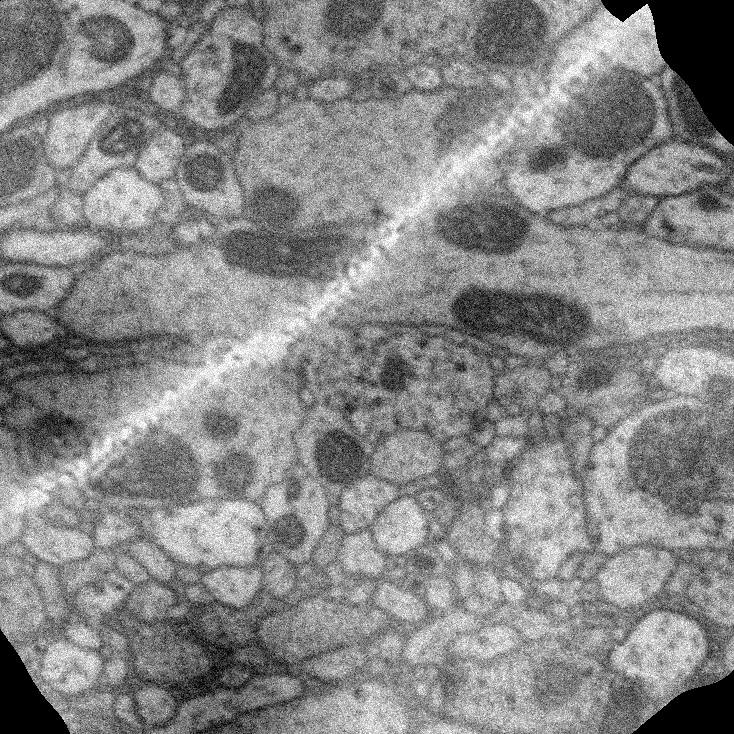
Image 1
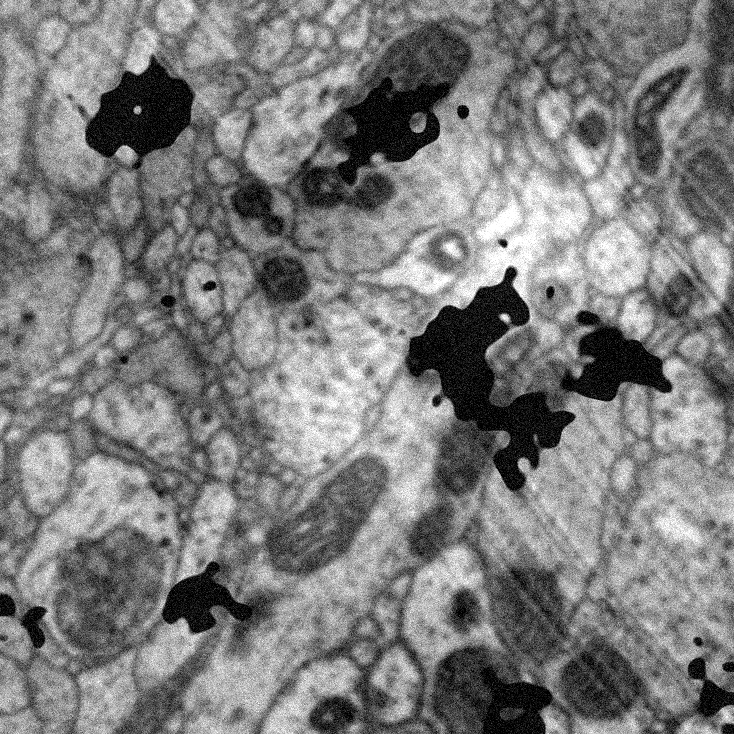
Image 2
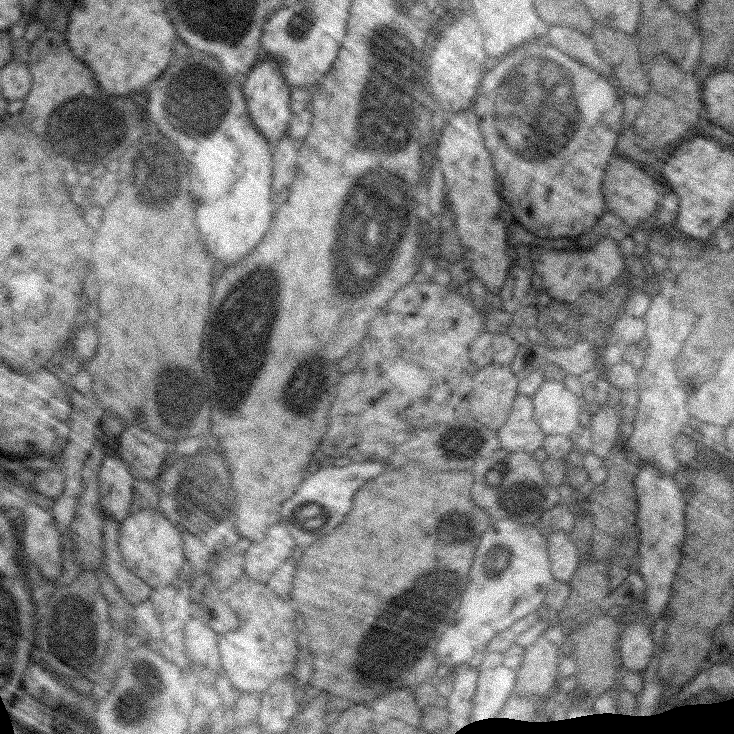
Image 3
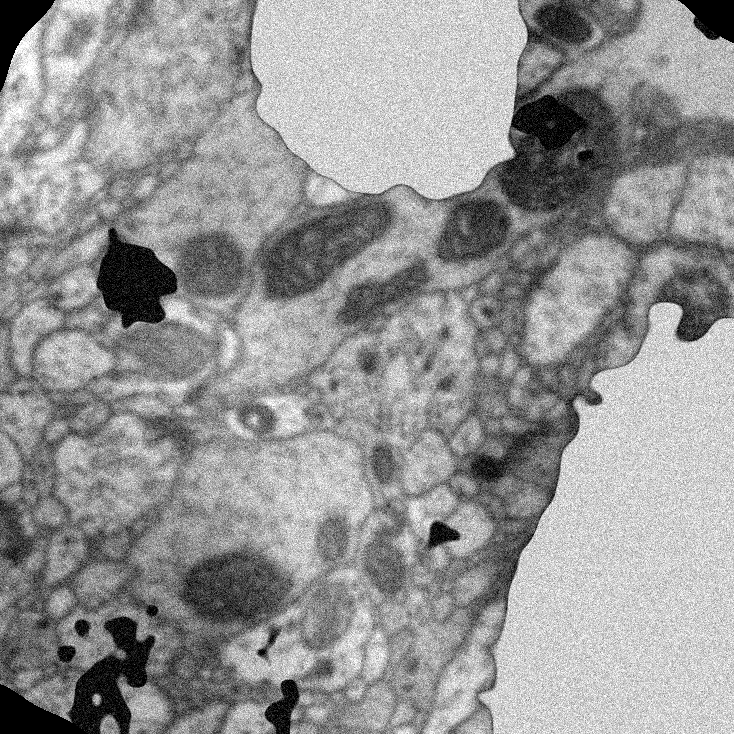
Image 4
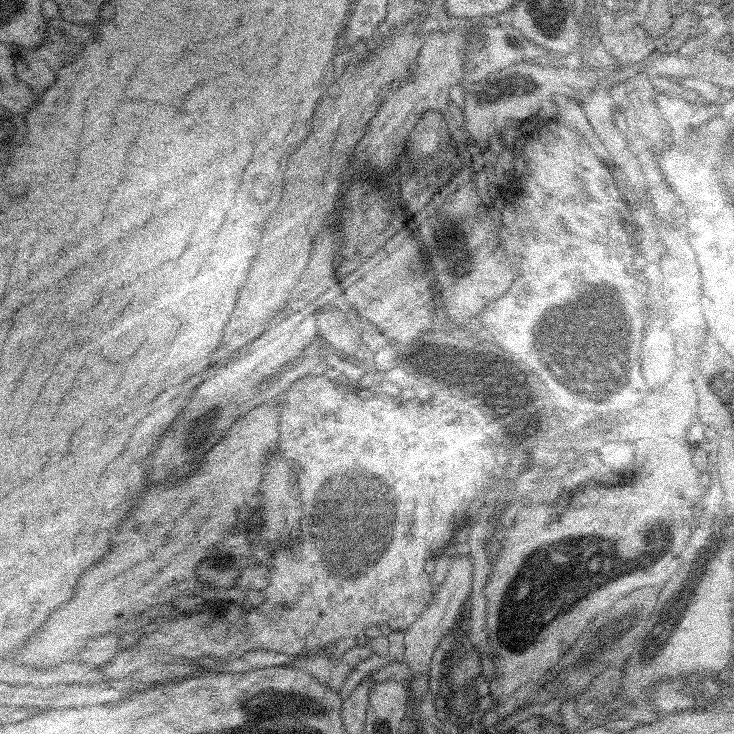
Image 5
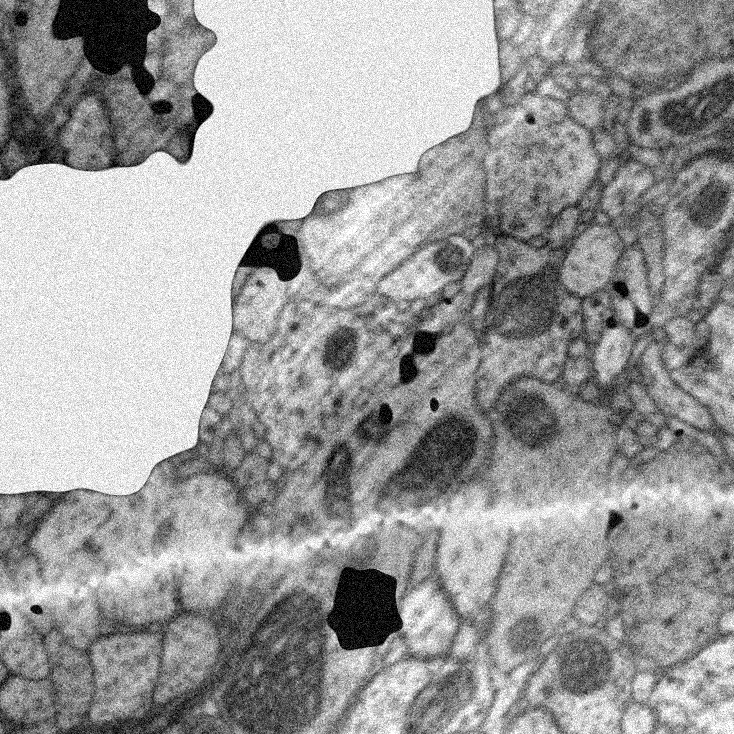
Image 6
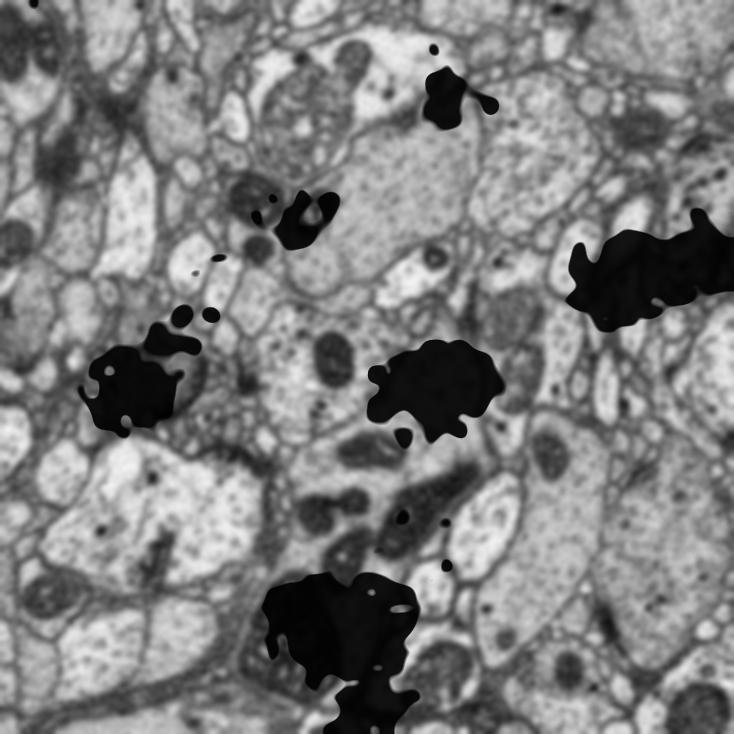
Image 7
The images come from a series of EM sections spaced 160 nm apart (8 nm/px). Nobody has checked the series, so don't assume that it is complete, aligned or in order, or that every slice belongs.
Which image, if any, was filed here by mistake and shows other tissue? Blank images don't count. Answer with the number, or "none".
5

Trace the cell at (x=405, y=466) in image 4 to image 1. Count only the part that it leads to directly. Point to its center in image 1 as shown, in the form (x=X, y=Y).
(x=404, y=455)

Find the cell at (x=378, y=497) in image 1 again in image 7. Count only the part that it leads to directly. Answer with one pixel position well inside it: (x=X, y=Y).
(x=225, y=276)

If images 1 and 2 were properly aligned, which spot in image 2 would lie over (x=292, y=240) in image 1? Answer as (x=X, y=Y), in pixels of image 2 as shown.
(x=518, y=374)

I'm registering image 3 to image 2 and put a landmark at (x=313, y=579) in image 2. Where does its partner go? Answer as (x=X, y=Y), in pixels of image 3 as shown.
(x=358, y=160)

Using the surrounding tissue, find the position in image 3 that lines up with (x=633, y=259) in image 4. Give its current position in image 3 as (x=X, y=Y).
(x=482, y=118)

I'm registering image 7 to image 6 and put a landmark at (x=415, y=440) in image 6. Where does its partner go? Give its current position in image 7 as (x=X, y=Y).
(x=441, y=455)

